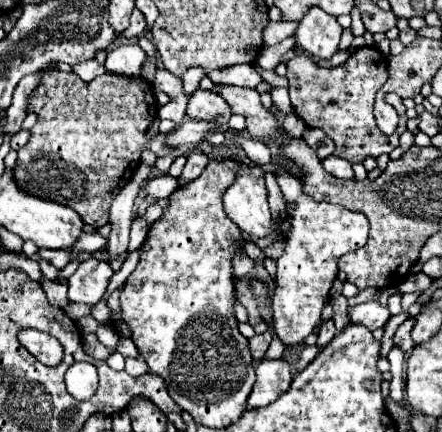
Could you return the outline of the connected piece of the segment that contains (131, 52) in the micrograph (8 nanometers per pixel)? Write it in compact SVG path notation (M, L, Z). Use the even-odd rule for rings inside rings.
M129 43L109 51L105 67L115 75L139 75L145 57L145 51L137 43Z

